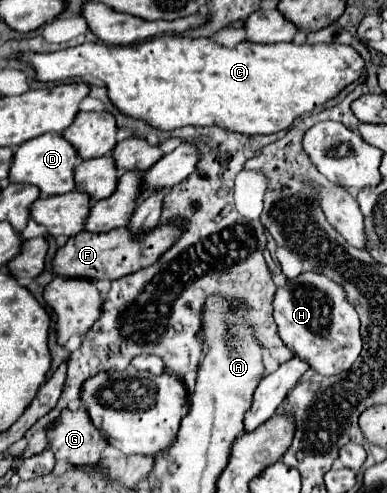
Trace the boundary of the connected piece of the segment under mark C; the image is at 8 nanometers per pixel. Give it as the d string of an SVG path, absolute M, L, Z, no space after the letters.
M158 35L128 47L82 43L54 53L20 53L18 59L34 67L36 81L62 81L84 75L98 77L104 81L110 101L122 115L142 119L158 131L172 131L186 125L214 125L242 135L270 135L288 129L296 117L310 113L316 105L326 103L348 83L356 81L364 69L362 57L352 47L338 43L258 45L242 41L236 47L224 47L210 39L188 35Z

